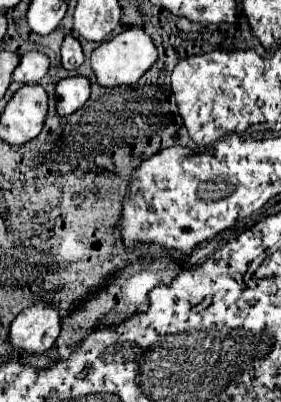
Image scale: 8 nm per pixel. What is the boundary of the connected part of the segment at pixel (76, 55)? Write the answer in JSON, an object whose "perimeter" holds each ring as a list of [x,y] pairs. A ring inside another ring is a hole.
{"perimeter":[[[66,35],[62,43],[62,67],[68,71],[74,71],[82,63],[84,63],[84,53],[82,53],[80,41],[72,35]]]}

